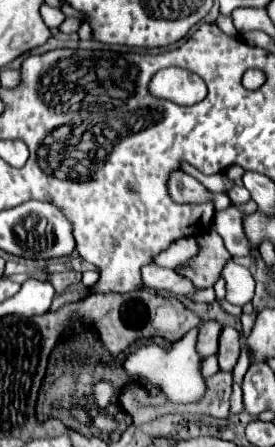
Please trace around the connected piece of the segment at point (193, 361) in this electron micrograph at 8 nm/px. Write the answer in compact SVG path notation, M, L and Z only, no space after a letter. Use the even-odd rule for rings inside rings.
M197 328L189 330L179 342L175 342L169 348L169 342L163 338L155 338L155 340L145 340L145 344L149 346L139 346L135 350L129 350L125 356L125 364L123 368L127 370L127 374L131 376L145 376L147 380L151 380L153 384L157 384L161 388L161 392L167 396L167 400L171 402L195 402L205 394L205 384L203 378L199 374L199 362L201 356L195 352L195 338L197 338ZM159 344L159 346L157 346ZM163 348L165 350L163 350ZM169 348L169 350L167 350Z

